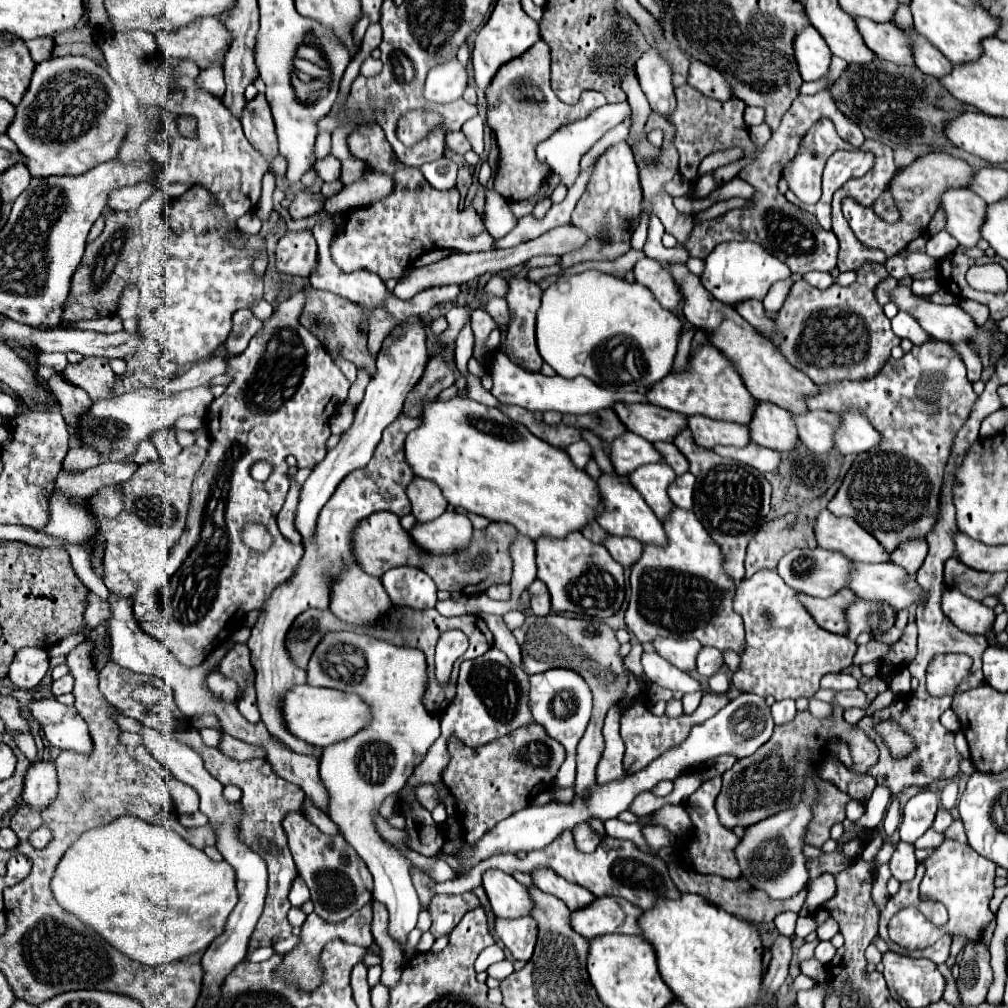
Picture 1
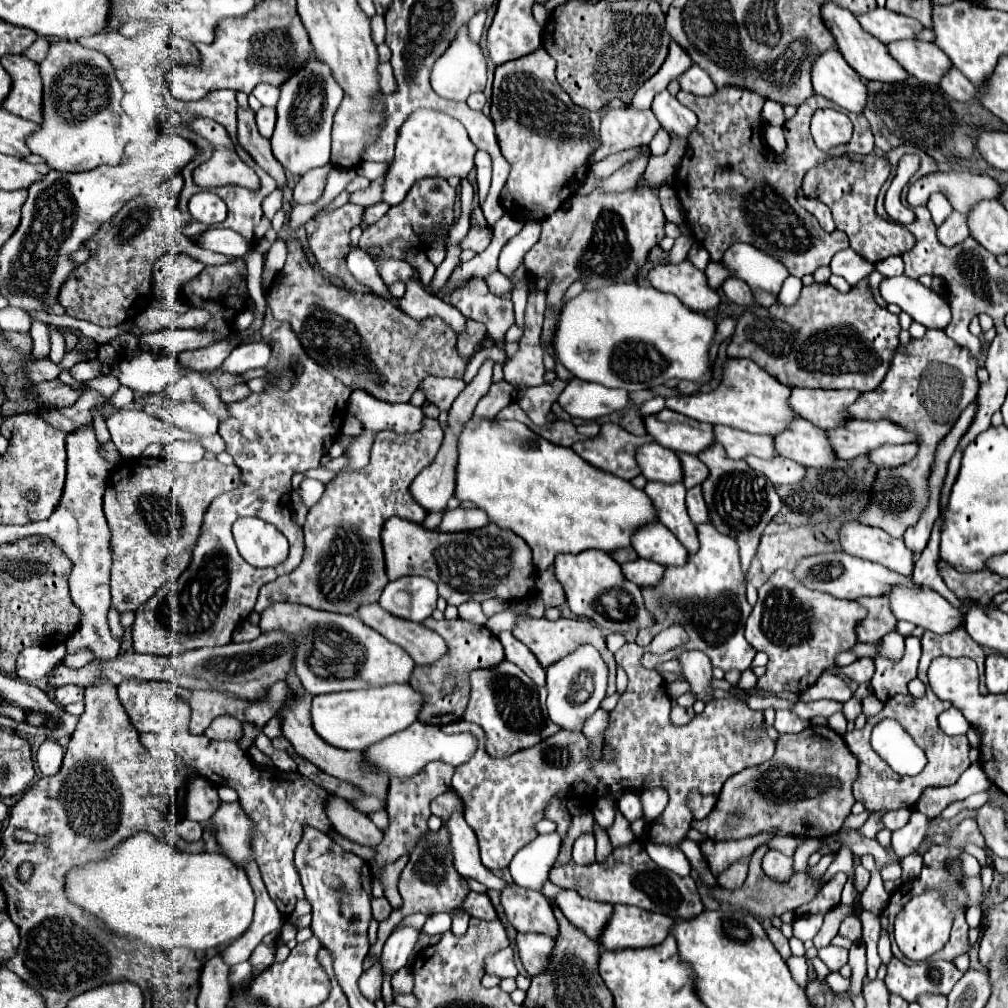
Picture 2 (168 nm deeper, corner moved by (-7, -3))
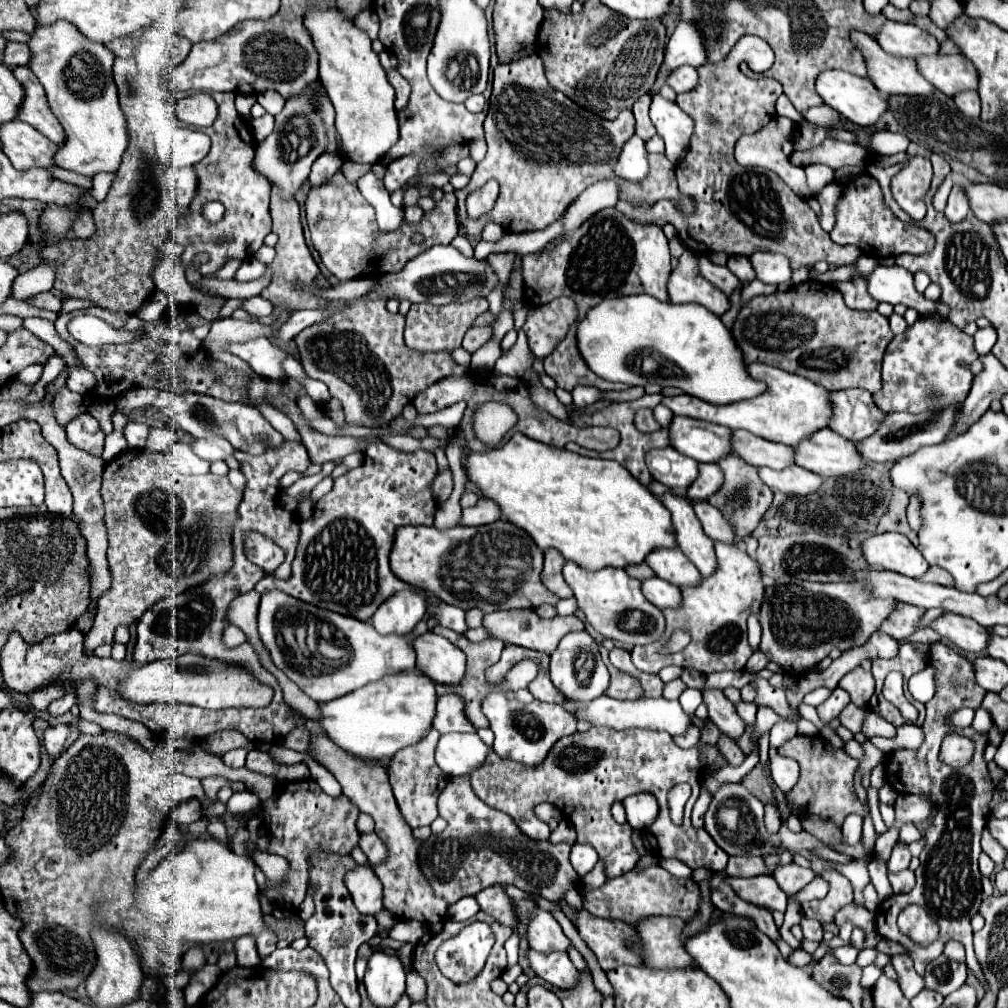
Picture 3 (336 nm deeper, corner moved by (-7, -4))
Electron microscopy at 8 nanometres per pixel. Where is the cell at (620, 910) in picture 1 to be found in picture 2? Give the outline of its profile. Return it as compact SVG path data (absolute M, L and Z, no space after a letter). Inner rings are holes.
M615 906L599 940L607 950L651 948L667 938L673 922L675 920L665 914L645 912L633 906Z

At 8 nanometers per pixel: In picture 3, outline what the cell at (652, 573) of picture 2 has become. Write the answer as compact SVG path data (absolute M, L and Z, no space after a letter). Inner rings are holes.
M653 575L649 579L643 579L641 581L641 591L647 597L647 601L651 601L659 609L677 607L681 603L679 587L675 587L671 583L665 583L665 579L659 579L657 575Z

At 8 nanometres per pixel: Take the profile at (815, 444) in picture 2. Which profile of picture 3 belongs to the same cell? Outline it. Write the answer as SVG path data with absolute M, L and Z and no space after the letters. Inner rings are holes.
M821 429L809 439L801 439L795 451L795 463L821 477L839 477L857 471L863 465L855 445L831 429Z

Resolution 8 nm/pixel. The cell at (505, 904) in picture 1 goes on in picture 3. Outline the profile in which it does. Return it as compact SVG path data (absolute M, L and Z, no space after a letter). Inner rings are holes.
M535 907L529 913L527 941L529 941L529 947L533 947L535 951L567 951L571 943L561 931L561 925L557 923L557 919L541 907Z

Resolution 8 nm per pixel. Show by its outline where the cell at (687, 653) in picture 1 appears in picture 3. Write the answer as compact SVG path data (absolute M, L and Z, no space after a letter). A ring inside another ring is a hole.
M701 689L703 693L703 703L707 705L709 711L709 719L729 737L737 739L743 733L743 719L737 715L735 705L723 695L721 689Z

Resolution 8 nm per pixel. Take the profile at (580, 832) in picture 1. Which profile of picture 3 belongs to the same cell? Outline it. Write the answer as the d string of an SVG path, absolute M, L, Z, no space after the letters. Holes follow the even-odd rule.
M575 843L573 845L573 849L571 849L571 865L573 865L573 869L577 871L579 877L585 877L595 867L597 861L599 861L599 855L589 843Z

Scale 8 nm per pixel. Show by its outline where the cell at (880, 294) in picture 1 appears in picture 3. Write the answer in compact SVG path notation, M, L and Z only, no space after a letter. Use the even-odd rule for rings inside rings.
M855 279L855 281L845 281L845 283L837 283L835 285L843 297L847 307L851 309L865 309L865 311L875 311L877 309L877 301L869 295L869 291L865 291L865 279Z

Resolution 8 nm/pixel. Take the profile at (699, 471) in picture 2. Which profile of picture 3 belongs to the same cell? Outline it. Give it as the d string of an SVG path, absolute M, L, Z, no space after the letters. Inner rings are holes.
M701 463L699 477L689 485L687 497L689 499L707 499L713 495L723 483L723 473L715 463Z

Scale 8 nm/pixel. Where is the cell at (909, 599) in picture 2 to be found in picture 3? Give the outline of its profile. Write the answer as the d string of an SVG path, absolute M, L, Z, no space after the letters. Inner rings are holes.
M943 613L931 621L931 629L939 633L945 641L957 645L967 653L981 653L987 647L989 631L977 625L973 619L957 615L957 613Z

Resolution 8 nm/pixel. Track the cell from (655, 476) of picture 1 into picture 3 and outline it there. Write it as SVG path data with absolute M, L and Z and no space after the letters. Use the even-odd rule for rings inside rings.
M667 491L659 499L671 513L677 545L689 557L689 561L699 569L699 573L707 577L711 571L715 571L717 565L713 541L701 531L701 523L689 499L675 491Z

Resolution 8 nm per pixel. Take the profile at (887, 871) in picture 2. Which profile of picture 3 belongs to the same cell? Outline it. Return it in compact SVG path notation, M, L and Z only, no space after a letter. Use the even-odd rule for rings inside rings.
M909 869L899 871L899 873L889 871L889 881L891 881L891 887L893 887L895 893L907 893L909 887L915 885L915 875Z

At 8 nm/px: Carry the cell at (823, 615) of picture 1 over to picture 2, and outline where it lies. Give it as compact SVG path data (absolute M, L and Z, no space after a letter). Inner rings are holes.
M861 598L859 600L867 610L867 618L857 626L859 642L879 642L885 634L895 632L897 618L889 608L889 598Z

